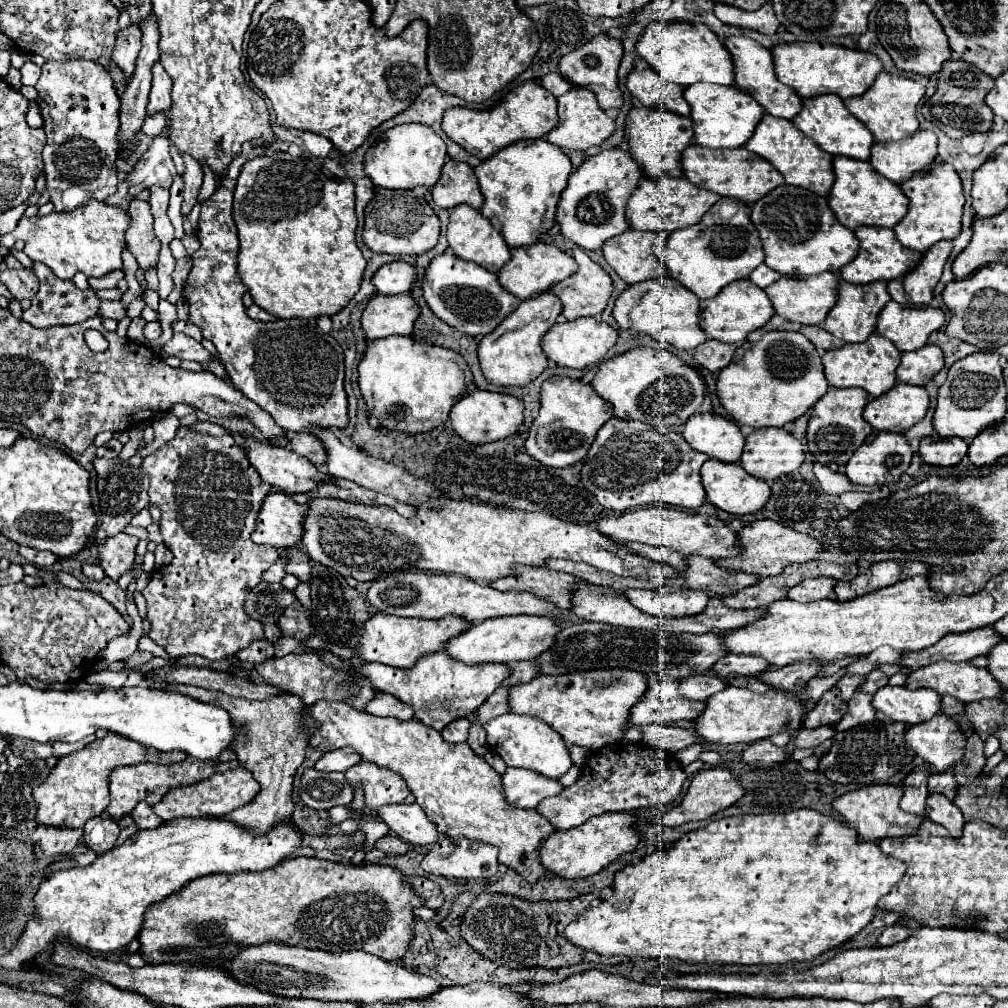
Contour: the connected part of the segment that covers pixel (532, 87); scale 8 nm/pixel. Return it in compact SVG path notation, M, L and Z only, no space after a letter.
M526 81L512 89L505 98L492 109L476 111L468 107L450 107L444 111L442 131L456 141L460 147L476 155L478 159L488 159L506 145L512 145L520 139L538 139L544 137L552 127L556 127L556 97L546 91L538 81Z

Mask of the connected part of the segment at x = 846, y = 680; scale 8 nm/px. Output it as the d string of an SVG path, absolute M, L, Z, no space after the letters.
M844 675L844 677L834 685L834 689L840 691L840 695L842 695L844 701L848 701L848 699L852 697L852 693L856 691L856 687L858 687L864 679L866 679L864 675Z

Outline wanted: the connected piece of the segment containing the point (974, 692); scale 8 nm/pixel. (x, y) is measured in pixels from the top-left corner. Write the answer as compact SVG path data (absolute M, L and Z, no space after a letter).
M938 661L934 665L920 667L906 677L908 689L932 689L938 695L952 695L964 703L998 697L1000 685L986 671L972 663L950 663Z

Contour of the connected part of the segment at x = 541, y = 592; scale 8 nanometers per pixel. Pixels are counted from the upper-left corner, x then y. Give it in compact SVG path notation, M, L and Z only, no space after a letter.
M518 567L518 575L502 577L492 581L494 589L502 591L530 591L550 603L558 605L560 609L570 609L570 585L578 583L574 575L560 573L560 571L546 571L534 567Z

